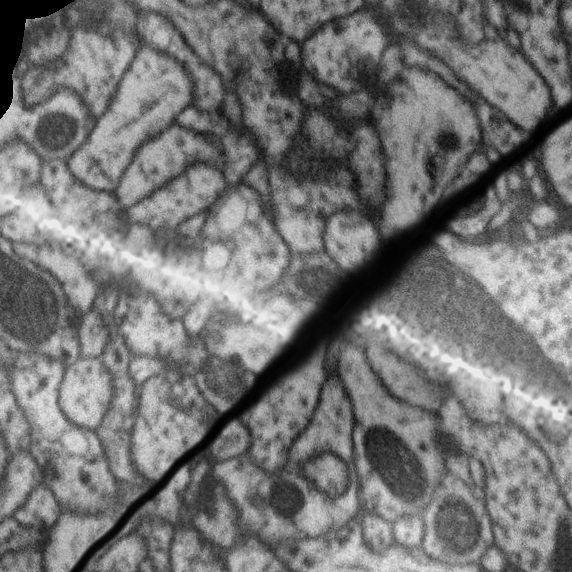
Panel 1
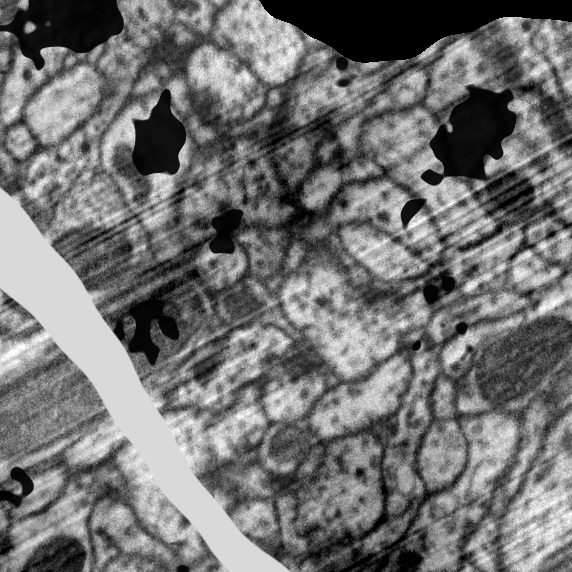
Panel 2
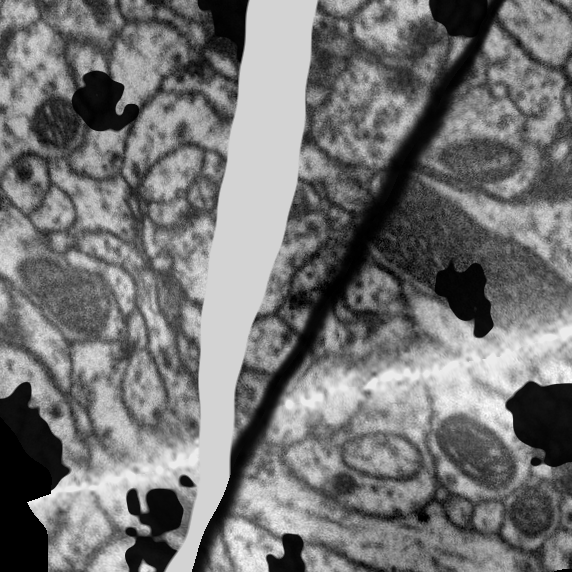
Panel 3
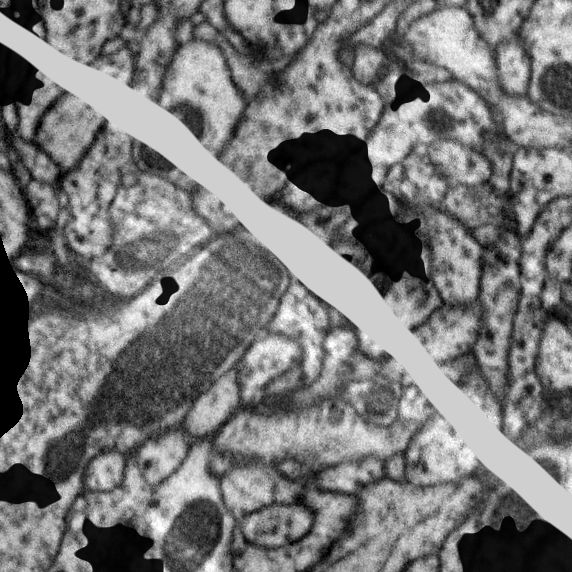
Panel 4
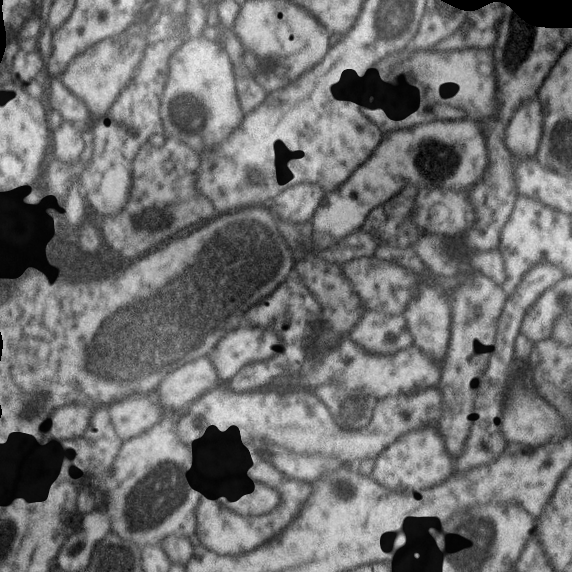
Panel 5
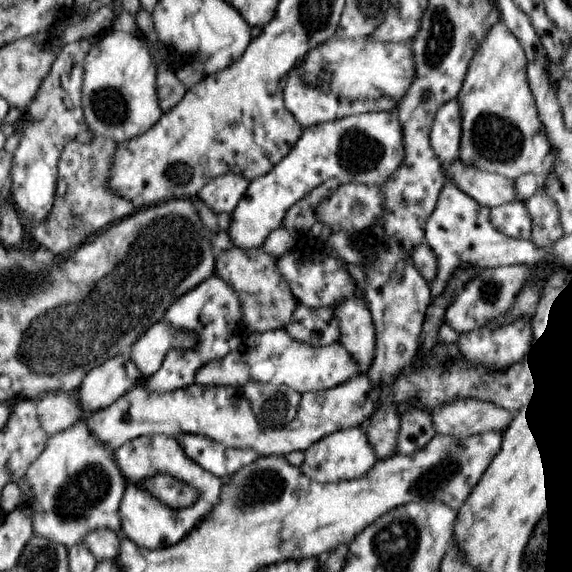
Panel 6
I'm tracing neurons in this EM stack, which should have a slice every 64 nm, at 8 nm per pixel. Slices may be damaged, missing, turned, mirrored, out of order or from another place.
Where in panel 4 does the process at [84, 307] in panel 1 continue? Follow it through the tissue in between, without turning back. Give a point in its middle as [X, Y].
[560, 253]

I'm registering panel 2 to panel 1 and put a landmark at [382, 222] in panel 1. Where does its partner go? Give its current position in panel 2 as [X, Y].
[192, 244]

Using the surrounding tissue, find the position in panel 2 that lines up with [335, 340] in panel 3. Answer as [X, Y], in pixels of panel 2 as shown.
[223, 437]

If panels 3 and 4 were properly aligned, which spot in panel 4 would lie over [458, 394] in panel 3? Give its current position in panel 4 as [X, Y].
[199, 479]

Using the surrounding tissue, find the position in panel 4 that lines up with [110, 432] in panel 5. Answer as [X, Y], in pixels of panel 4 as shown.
[140, 476]

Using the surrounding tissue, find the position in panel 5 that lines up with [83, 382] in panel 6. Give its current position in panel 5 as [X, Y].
[158, 386]

